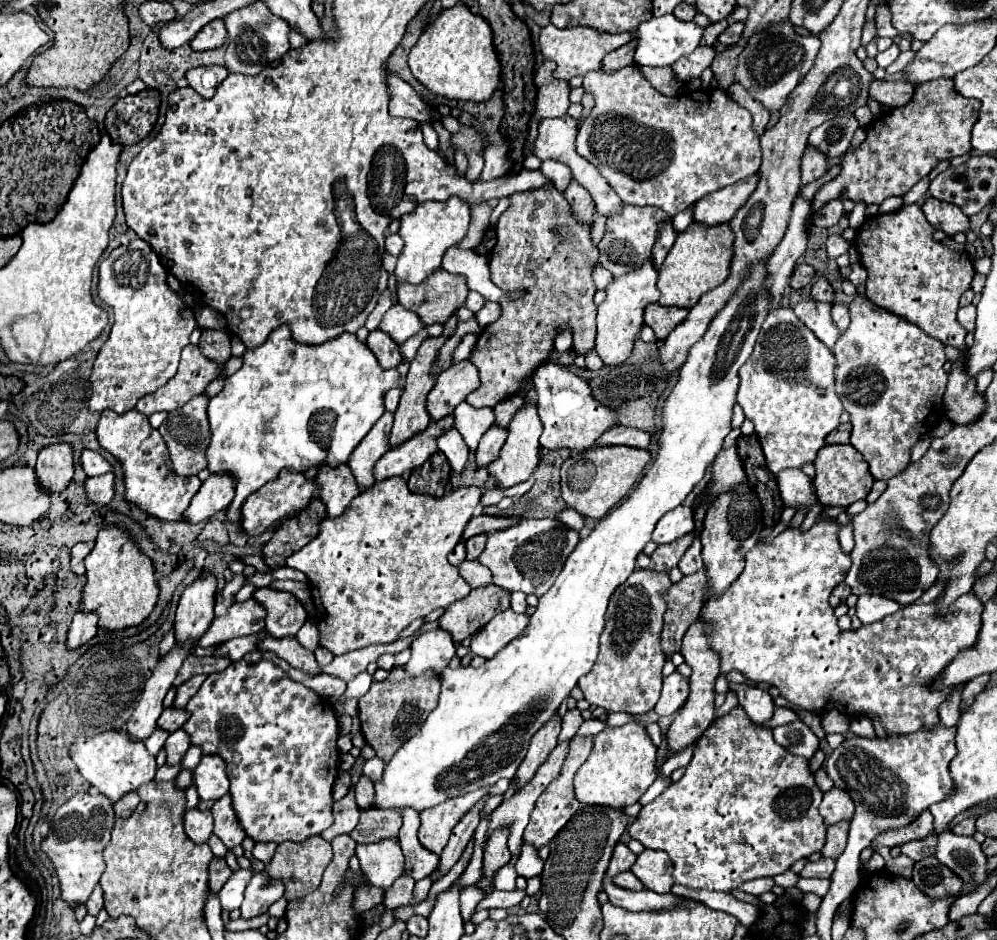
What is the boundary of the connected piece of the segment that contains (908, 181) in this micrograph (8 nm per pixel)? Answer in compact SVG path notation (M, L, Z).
M930 81L930 85L916 87L914 101L904 105L902 109L892 109L890 113L882 115L866 127L866 141L858 147L850 147L842 157L842 171L832 181L824 183L820 191L812 199L812 215L824 207L832 199L852 199L854 203L864 201L866 205L880 205L890 195L906 195L922 177L926 177L940 161L964 155L970 151L970 125L974 125L978 117L978 105L966 97L958 97L952 91L950 81Z

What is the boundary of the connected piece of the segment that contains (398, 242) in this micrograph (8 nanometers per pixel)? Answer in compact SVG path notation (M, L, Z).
M392 233L386 235L386 251L388 251L390 255L398 257L398 253L402 251L402 247L404 247L404 241L402 241L400 235L392 235Z

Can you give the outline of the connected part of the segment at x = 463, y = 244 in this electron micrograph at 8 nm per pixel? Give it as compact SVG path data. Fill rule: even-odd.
M486 201L480 203L480 205L472 205L470 229L468 229L466 237L458 244L460 248L473 250L482 243L482 239L484 239L484 235L486 235L486 231L488 231L490 213L492 213L492 207L490 207Z

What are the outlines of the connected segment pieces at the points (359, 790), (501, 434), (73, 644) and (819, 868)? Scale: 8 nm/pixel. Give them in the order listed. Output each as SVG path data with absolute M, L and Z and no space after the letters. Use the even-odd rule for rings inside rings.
M362 775L354 787L356 791L356 803L364 809L366 805L370 805L370 797L374 797L374 781L368 779L366 775Z
M492 425L480 439L480 445L476 449L476 463L478 467L486 467L490 461L494 461L494 457L498 457L504 441L508 437L508 429Z
M78 611L74 615L74 619L72 619L72 623L70 623L66 647L68 649L78 649L80 645L88 643L96 635L96 631L98 631L96 623L98 623L98 617L94 617L94 613Z
M820 859L816 863L806 863L806 867L798 873L798 877L818 877L818 879L830 879L834 871L834 859Z

